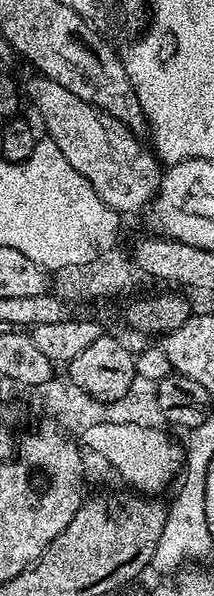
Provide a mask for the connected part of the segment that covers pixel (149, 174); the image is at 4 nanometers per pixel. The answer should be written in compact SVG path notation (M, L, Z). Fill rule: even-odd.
M43 76L32 77L36 78L30 79L26 84L23 83L23 93L27 101L29 98L36 105L36 110L40 113L45 128L48 129L45 130L47 137L52 138L54 144L58 144L58 148L62 148L62 156L70 160L70 165L91 184L94 192L98 192L98 196L111 210L115 210L121 216L136 214L140 209L143 211L156 197L156 191L160 189L162 166L155 153L147 145L144 147L140 143L141 139L133 134L126 124L114 120L114 116L99 110L92 102L82 100L82 96L74 96L74 92L62 88L62 84L54 80Z

